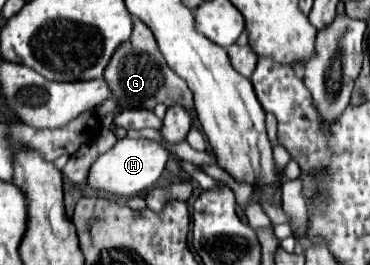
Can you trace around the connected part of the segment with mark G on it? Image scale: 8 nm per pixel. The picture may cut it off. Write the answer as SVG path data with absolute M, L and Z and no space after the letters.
M134 19L134 29L128 41L124 41L118 51L112 55L106 71L104 71L104 81L108 83L116 103L122 109L154 109L158 103L164 103L166 107L170 105L184 105L184 109L190 111L192 115L192 133L188 135L188 143L196 149L196 151L204 151L206 149L206 141L204 135L200 133L198 127L194 127L194 101L192 101L192 93L188 89L188 85L184 83L184 79L180 79L164 61L156 39L152 35L152 31L140 23L140 19Z

